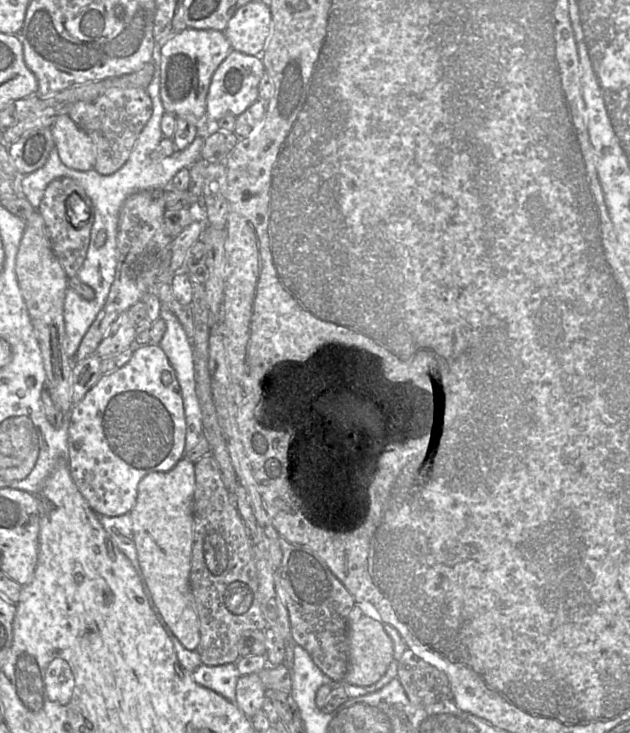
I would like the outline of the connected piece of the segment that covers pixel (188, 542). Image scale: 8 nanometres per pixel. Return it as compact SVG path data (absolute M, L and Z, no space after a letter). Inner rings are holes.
M182 458L171 470L152 472L138 485L135 506L130 512L138 562L144 576L144 588L152 595L165 622L188 650L196 650L200 642L199 619L190 590L189 576L193 541L193 496L195 491L195 463Z

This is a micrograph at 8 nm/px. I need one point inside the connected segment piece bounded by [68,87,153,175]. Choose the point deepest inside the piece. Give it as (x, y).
(113, 121)

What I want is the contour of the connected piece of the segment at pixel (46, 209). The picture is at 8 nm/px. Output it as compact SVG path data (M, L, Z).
M60 177L47 186L37 211L44 219L52 250L66 275L68 278L77 277L87 255L95 219L91 199L74 179Z

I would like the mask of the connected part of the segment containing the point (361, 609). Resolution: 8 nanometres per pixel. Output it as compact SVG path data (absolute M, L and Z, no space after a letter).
M357 604L348 615L349 662L344 681L357 686L370 686L376 683L386 672L393 658L393 642L384 629L384 623L372 615L365 604Z

